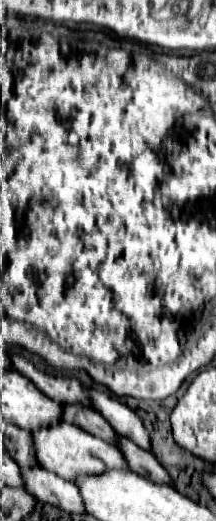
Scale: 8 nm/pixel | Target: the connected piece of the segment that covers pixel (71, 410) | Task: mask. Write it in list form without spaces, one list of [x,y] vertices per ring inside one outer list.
[[[65,405],[65,421],[73,421],[75,425],[81,425],[85,431],[91,435],[113,443],[117,439],[117,433],[111,429],[109,421],[95,409],[85,407],[85,405]]]

